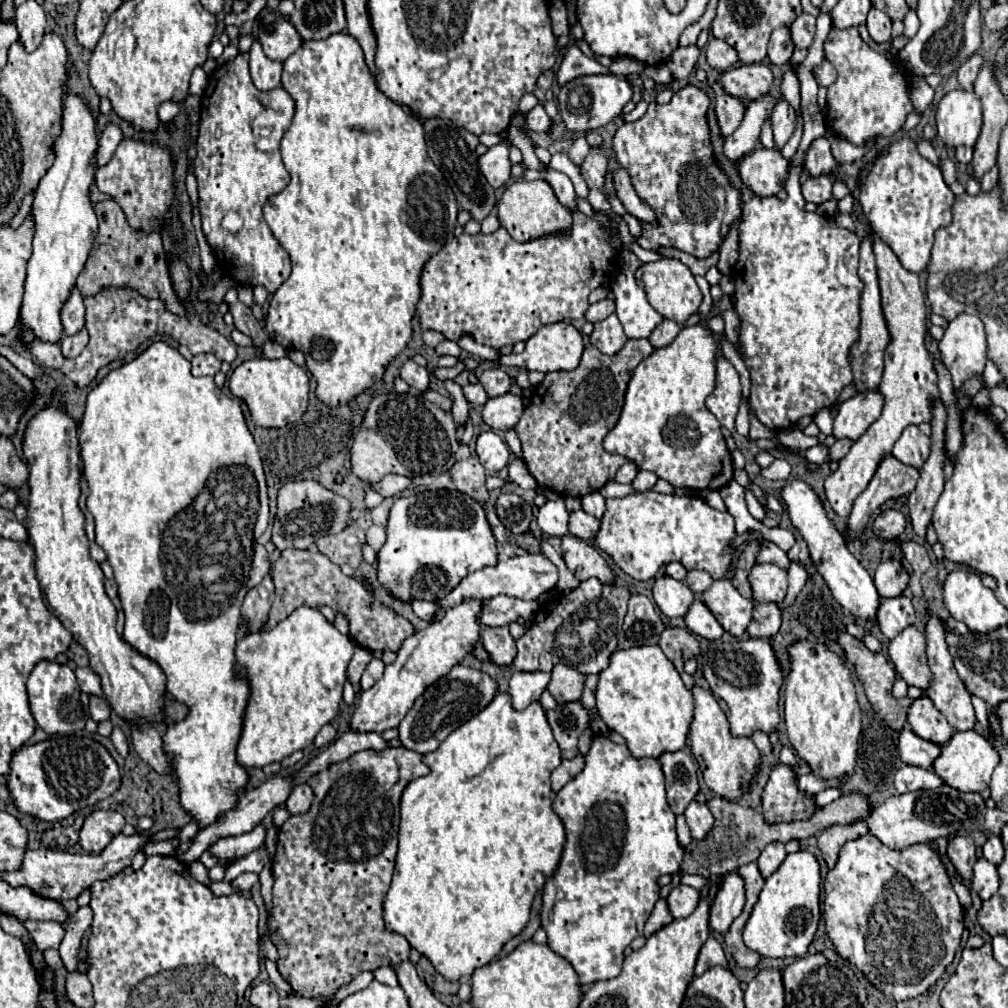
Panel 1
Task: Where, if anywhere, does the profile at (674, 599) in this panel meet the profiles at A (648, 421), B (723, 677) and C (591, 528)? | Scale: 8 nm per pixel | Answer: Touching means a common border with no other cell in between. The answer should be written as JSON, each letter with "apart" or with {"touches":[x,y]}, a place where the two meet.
{"A":"apart","B":"apart","C":"apart"}

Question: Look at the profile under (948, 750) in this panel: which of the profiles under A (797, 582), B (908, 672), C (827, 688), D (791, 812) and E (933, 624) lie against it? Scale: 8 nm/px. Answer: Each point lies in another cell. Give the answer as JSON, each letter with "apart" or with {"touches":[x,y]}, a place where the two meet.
{"A":"apart","B":"apart","C":"apart","D":"apart","E":{"touches":[964,731]}}

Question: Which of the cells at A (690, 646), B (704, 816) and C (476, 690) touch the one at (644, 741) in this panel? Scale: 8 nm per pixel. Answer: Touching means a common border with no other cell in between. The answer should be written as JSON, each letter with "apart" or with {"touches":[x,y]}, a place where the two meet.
{"A":{"touches":[667,658]},"B":"apart","C":"apart"}

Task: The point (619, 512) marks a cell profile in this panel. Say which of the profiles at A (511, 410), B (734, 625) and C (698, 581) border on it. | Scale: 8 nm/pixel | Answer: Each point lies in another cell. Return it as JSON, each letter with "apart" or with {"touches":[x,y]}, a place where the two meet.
{"A":"apart","B":{"touches":[721,578]},"C":{"touches":[704,570]}}

